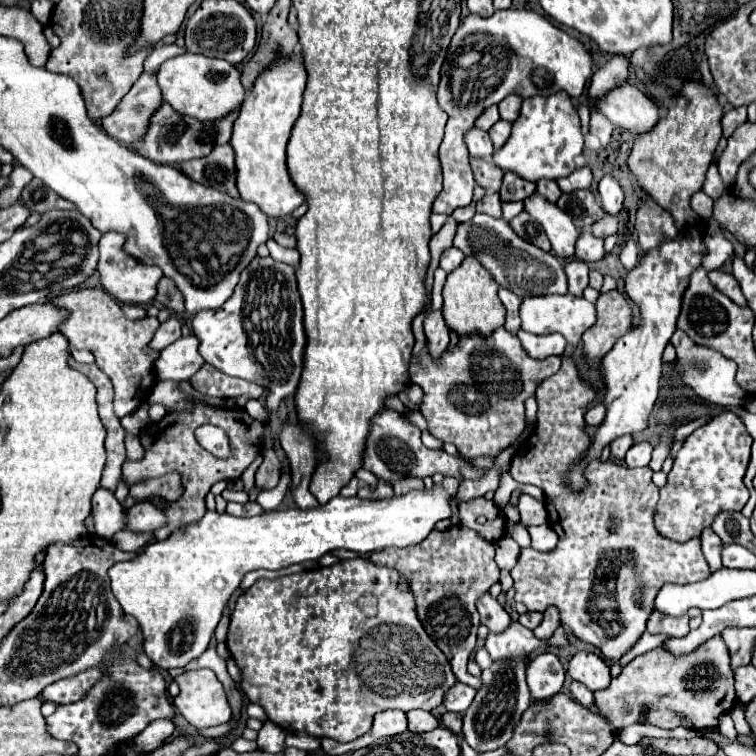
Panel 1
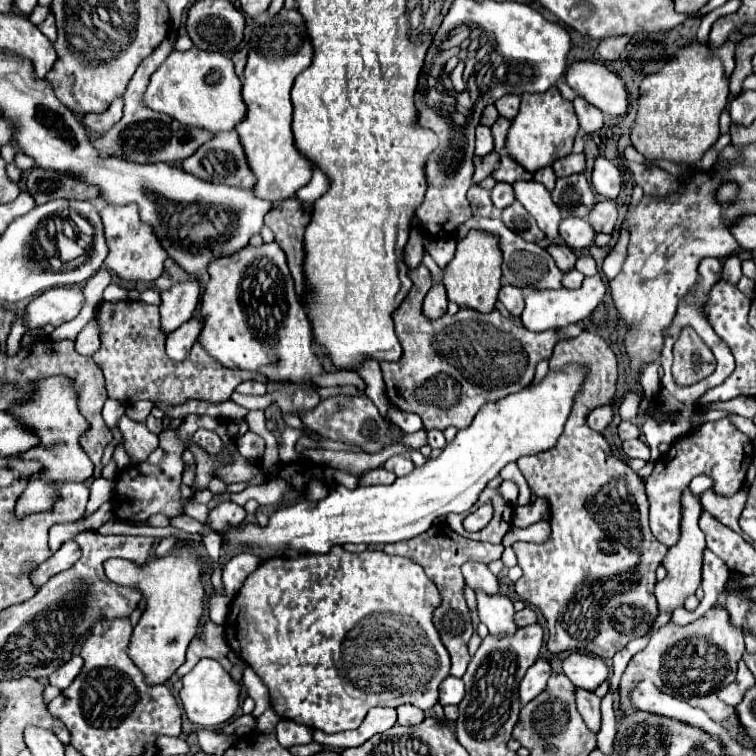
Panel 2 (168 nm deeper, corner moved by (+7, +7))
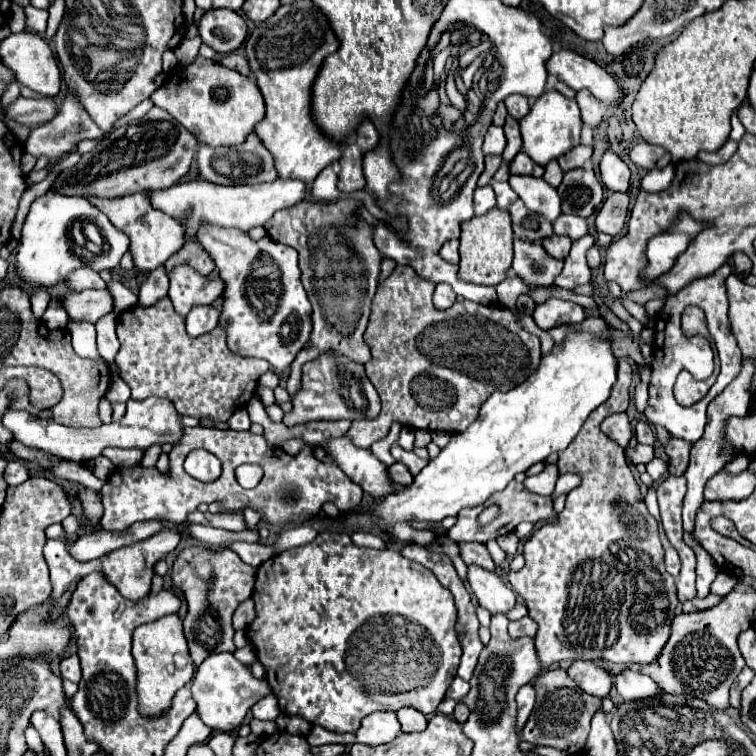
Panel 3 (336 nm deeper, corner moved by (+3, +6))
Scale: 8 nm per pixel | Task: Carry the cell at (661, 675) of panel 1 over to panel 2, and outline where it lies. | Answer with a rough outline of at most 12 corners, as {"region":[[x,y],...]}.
{"region":[[726,606],[652,632],[620,680],[620,708],[650,678],[720,724],[744,634]]}

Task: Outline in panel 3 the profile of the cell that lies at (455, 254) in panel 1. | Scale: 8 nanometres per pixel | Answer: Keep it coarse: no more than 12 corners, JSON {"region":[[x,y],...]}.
{"region":[[446,241],[440,257],[448,263],[458,263],[458,241]]}

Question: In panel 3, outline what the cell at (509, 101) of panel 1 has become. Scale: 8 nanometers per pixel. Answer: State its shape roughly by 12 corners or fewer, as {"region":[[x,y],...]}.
{"region":[[522,95],[504,99],[508,115],[522,119],[530,111]]}

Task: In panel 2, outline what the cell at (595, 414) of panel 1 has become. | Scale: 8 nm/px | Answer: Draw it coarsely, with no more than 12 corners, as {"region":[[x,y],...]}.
{"region":[[600,406],[590,412],[588,426],[596,432],[612,422],[612,406]]}

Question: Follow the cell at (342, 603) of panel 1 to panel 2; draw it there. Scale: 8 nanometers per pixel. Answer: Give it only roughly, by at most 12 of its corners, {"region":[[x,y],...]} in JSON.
{"region":[[382,550],[268,558],[224,622],[276,714],[430,710],[438,588]]}

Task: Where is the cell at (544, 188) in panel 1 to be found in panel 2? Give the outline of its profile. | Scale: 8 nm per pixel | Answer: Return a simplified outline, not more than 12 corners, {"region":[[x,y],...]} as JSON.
{"region":[[550,166],[536,170],[534,180],[554,190],[556,176]]}

